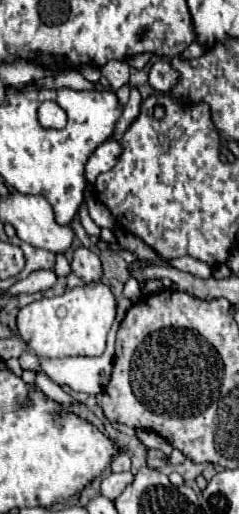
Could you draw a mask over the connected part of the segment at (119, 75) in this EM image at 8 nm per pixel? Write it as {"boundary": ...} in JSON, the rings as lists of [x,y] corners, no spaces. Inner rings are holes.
{"boundary":[[[107,62],[103,68],[101,68],[101,74],[111,82],[111,88],[113,90],[119,90],[121,86],[129,84],[129,66],[127,62]]]}

